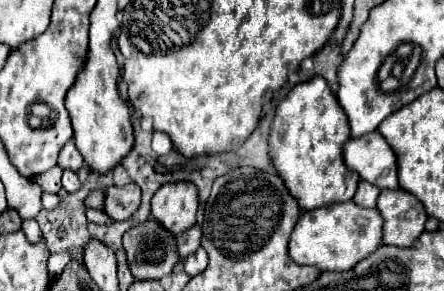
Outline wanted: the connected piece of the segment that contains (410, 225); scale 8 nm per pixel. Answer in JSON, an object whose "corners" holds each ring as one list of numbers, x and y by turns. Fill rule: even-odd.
{"corners":[[402,188,380,190,376,208,384,218,382,242,386,246,410,248,424,232,424,222,428,218,424,206]]}

